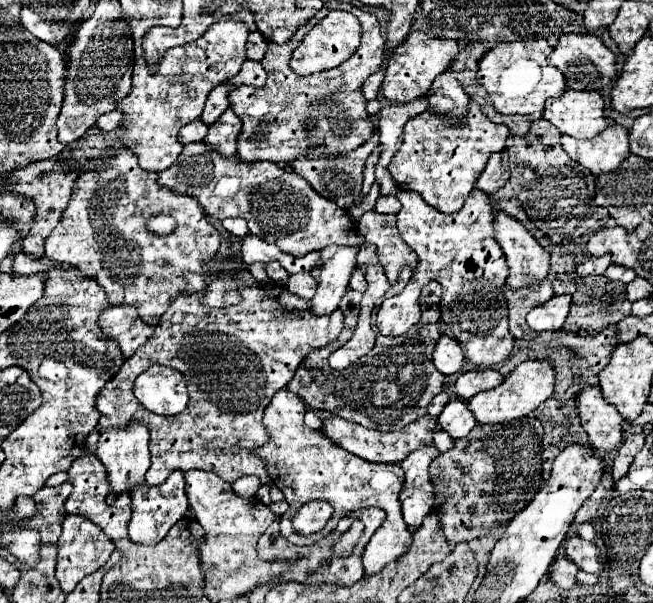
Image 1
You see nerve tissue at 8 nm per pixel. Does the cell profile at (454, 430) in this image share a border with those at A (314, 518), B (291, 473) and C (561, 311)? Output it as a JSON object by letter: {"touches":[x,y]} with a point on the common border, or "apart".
{"A":"apart","B":"apart","C":"apart"}

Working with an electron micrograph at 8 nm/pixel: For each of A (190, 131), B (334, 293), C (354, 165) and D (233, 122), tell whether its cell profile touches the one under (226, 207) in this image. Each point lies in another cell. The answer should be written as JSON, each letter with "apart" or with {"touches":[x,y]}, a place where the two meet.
{"A":{"touches":[193,142]},"B":{"touches":[340,244]},"C":{"touches":[315,190]},"D":{"touches":[217,152]}}

